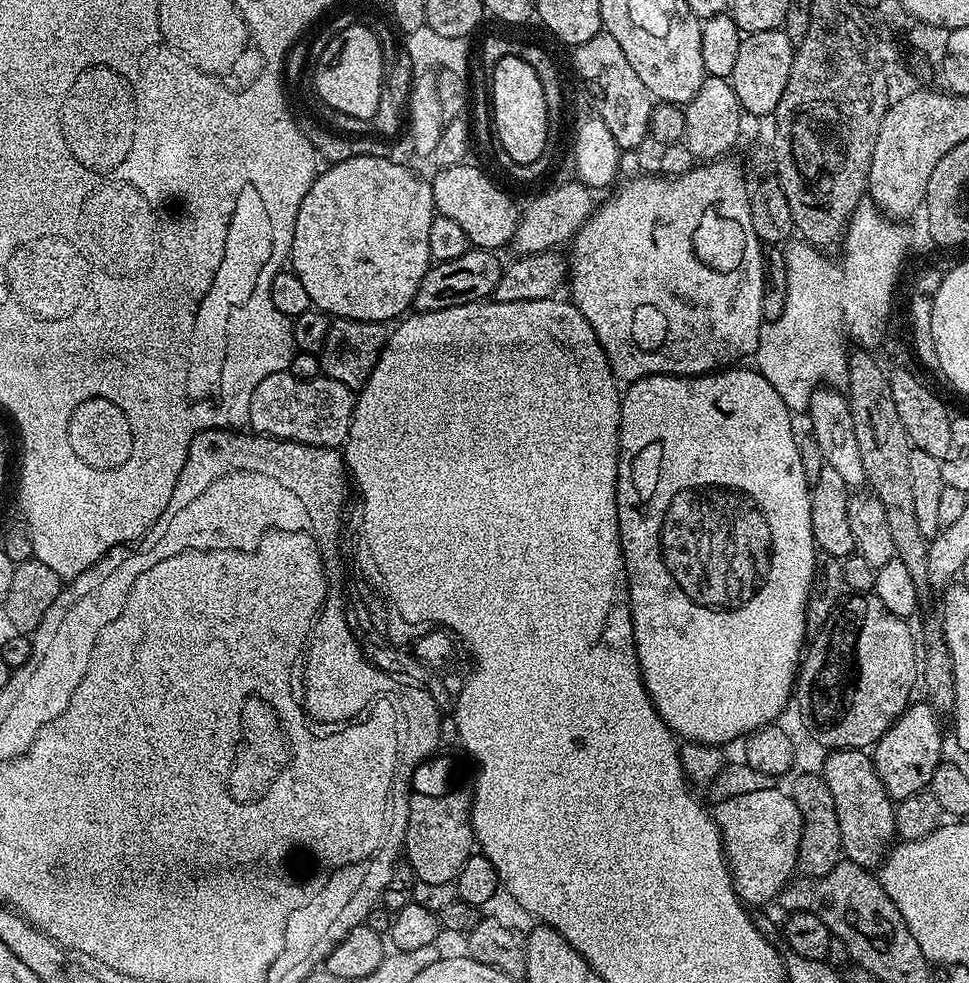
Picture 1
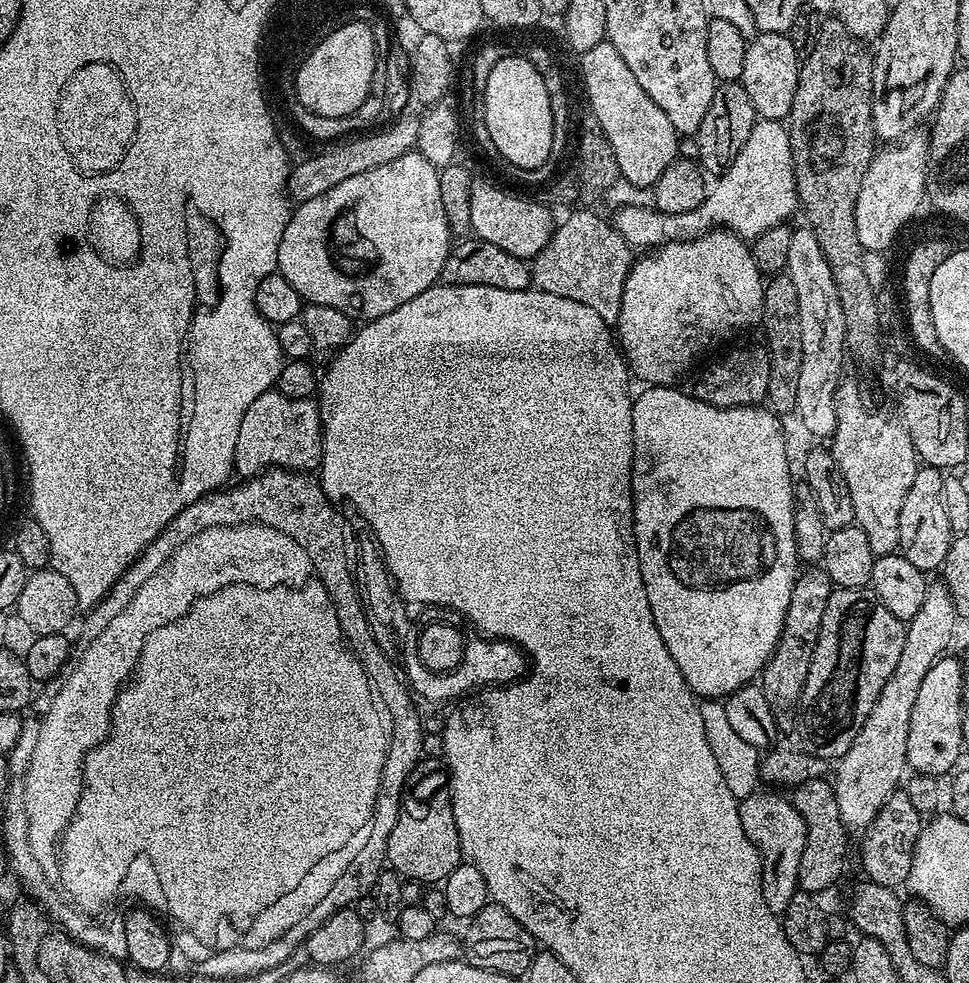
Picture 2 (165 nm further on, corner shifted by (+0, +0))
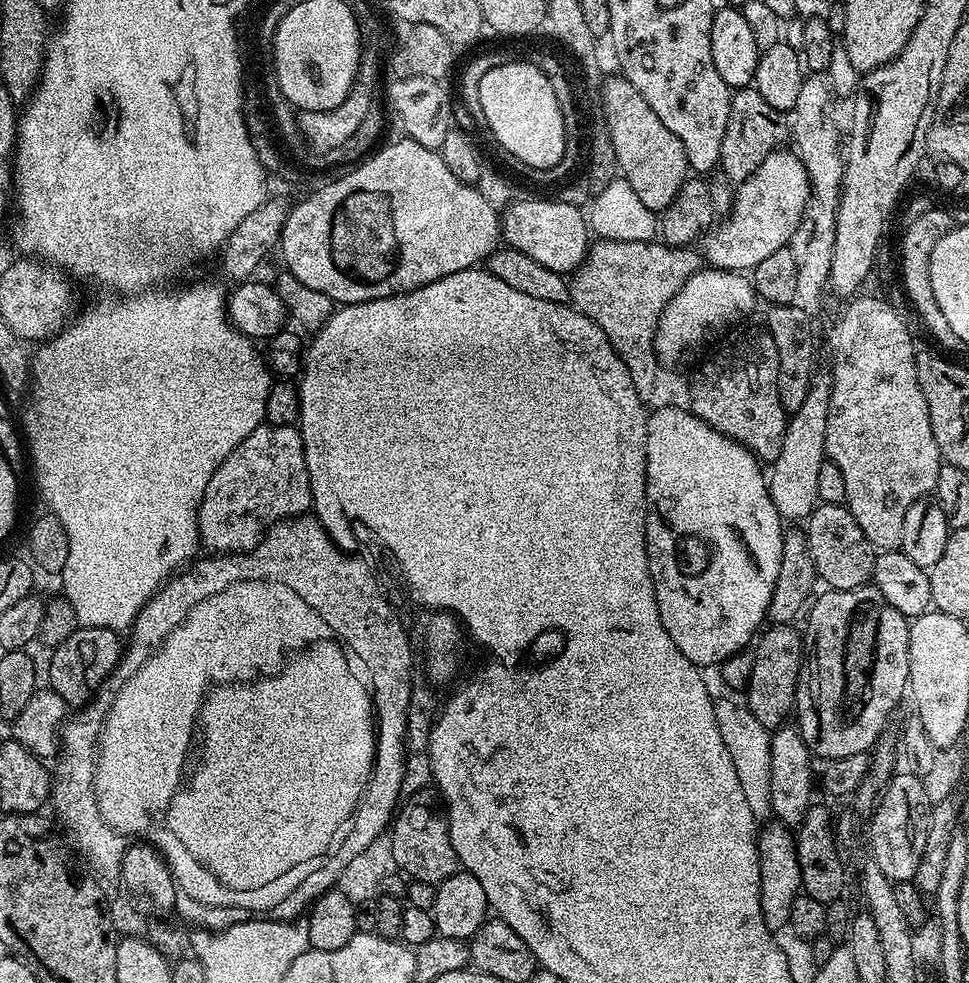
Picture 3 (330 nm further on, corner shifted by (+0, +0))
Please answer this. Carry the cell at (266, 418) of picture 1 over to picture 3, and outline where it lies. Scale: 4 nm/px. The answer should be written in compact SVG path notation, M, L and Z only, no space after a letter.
M267 422L260 424L239 446L232 451L230 458L214 470L198 510L196 527L200 529L199 543L209 548L212 554L243 554L252 551L260 543L266 529L277 520L301 516L308 511L303 503L311 500L310 478L306 470L306 454L302 446L299 427L287 424L274 426Z

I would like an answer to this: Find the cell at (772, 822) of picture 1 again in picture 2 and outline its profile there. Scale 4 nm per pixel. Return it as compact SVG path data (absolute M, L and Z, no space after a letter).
M757 790L744 800L739 801L740 817L742 818L742 830L746 830L746 838L754 842L754 846L760 855L762 870L762 898L766 898L766 906L771 912L783 914L786 906L790 906L790 898L798 891L800 879L798 878L798 866L802 862L802 850L806 846L806 826L802 822L802 814L794 807L787 795L776 790Z

